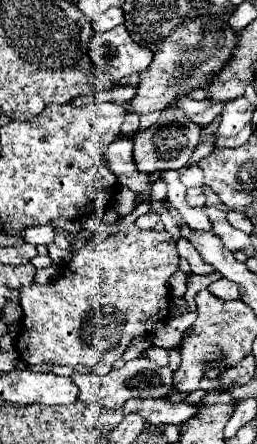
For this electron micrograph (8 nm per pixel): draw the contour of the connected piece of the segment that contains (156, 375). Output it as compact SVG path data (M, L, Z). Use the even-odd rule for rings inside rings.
M148 358L130 360L124 364L124 368L110 370L106 376L98 376L92 372L90 374L74 372L70 378L80 390L78 398L82 398L84 402L98 402L100 406L106 406L106 408L120 408L130 398L164 398L174 390L170 366L158 366L154 360L148 360Z

